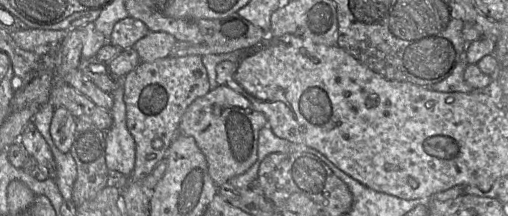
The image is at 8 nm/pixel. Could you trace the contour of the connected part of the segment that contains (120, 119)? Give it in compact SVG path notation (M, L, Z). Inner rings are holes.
M123 86L111 95L114 100L110 110L113 124L106 132L106 164L110 172L129 176L135 167L136 145L127 128Z

